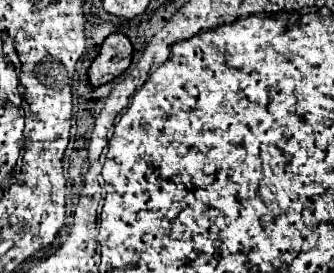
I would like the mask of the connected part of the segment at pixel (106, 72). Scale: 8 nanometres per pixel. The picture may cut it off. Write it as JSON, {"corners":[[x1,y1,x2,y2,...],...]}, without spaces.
{"corners":[[112,33,100,47,98,57,92,61,88,69,90,87,100,87,120,77,132,61,132,45,126,35]]}

